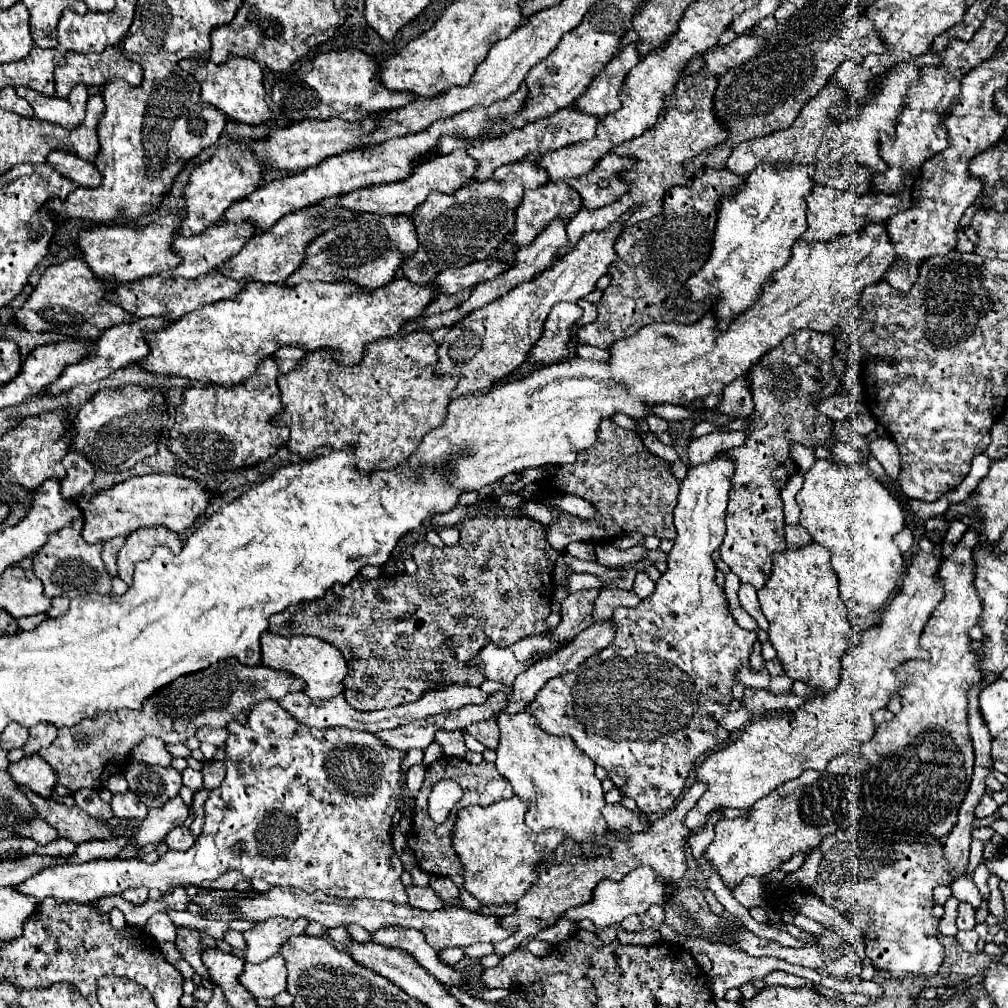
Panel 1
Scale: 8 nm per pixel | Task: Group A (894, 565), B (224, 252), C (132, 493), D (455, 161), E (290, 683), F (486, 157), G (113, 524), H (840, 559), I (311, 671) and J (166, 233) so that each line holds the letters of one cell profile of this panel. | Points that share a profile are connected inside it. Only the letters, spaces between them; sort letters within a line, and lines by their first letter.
A H
B
C G
D
E
F
I
J

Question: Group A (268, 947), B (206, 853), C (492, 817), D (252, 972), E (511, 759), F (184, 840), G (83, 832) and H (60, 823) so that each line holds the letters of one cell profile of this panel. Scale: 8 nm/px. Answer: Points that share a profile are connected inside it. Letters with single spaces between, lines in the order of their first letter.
A
B
C
D
E
F
G H

